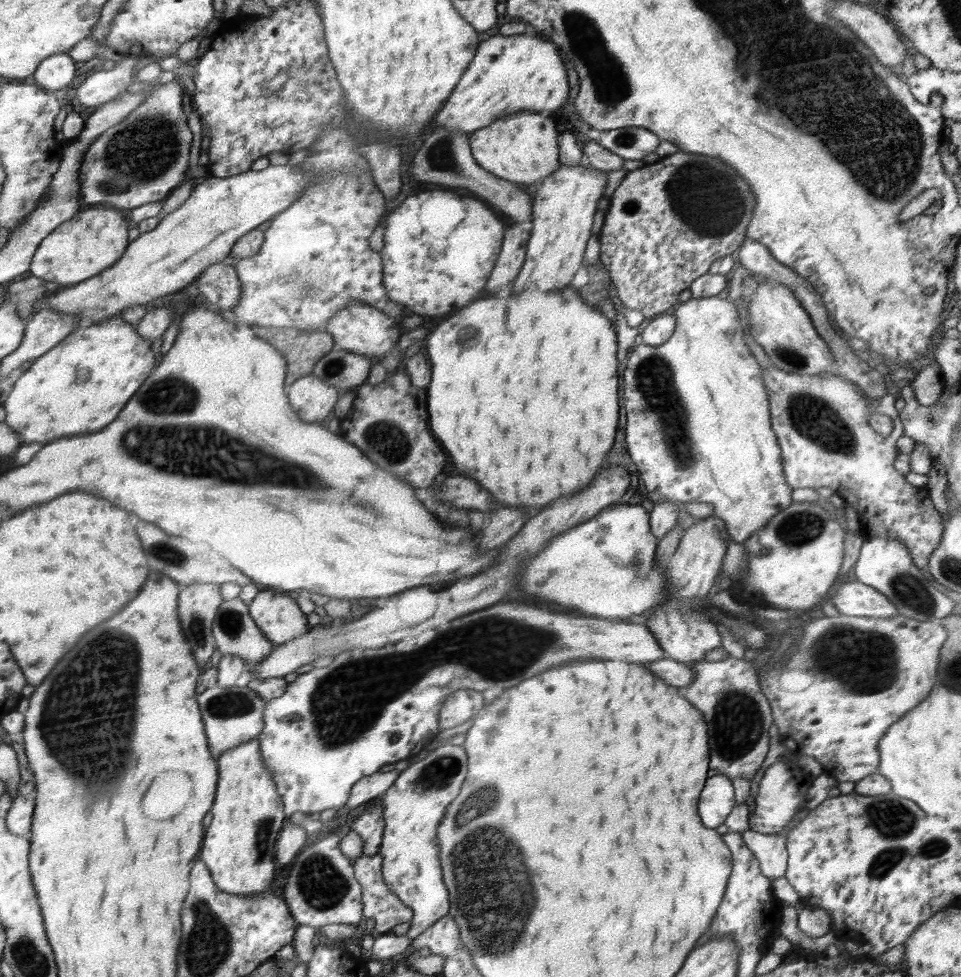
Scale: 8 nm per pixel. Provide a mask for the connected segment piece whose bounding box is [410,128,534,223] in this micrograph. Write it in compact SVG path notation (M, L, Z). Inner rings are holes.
M436 129L424 141L424 146L418 150L418 154L412 162L412 168L410 168L410 178L416 178L420 182L440 182L440 184L448 184L448 186L468 188L468 190L476 192L478 196L486 198L488 202L492 202L502 212L510 212L512 222L516 220L518 223L528 223L532 220L533 197L528 196L526 192L533 193L534 189L504 180L482 168L474 161L469 145L469 136L465 133ZM518 186L522 186L524 192L518 190Z

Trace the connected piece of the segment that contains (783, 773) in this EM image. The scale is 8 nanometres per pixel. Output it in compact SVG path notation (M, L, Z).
M782 760L776 761L766 769L759 782L758 795L755 798L756 808L752 815L749 815L749 829L760 834L778 834L782 832L791 821L791 817L798 812L801 799L798 797L798 782L788 764Z

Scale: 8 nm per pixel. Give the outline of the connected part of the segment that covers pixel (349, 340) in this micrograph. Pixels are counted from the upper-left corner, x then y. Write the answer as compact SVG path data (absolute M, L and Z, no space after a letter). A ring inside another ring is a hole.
M352 300L343 309L340 309L330 321L327 321L323 330L334 335L335 345L340 349L365 354L370 358L383 358L384 354L388 354L394 348L402 334L402 330L397 326L394 318L359 300Z

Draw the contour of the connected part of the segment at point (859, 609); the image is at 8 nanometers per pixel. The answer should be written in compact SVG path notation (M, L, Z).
M853 578L837 590L831 594L830 602L841 614L874 618L890 618L899 614L884 594Z

